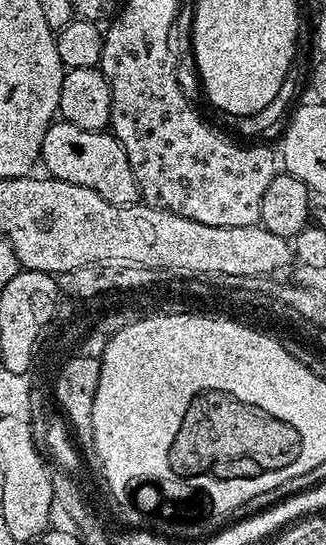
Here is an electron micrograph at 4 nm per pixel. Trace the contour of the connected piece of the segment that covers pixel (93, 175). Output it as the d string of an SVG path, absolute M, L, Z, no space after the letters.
M50 124L47 134L43 134L40 163L43 168L45 164L49 171L46 173L52 179L71 182L75 186L87 186L87 190L95 190L95 194L107 198L107 202L112 204L136 204L141 195L123 146L116 136L105 130L88 132L74 124Z

